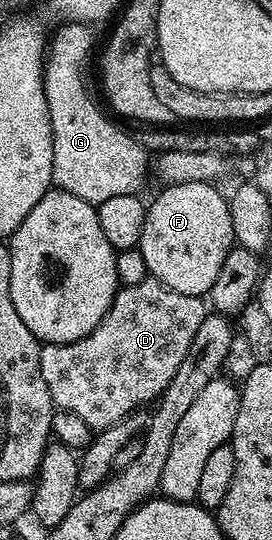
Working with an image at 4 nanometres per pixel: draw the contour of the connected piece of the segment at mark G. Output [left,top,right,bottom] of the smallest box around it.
[45,22,151,204]

